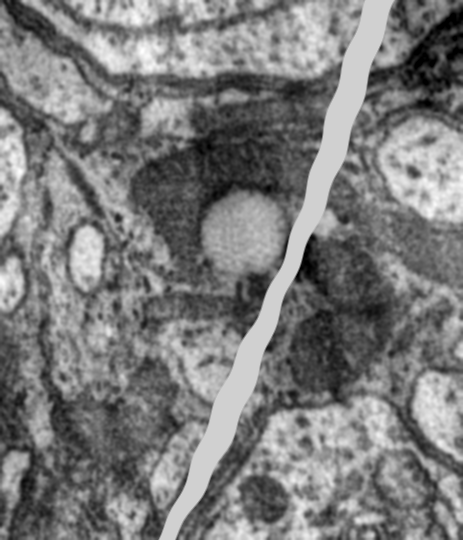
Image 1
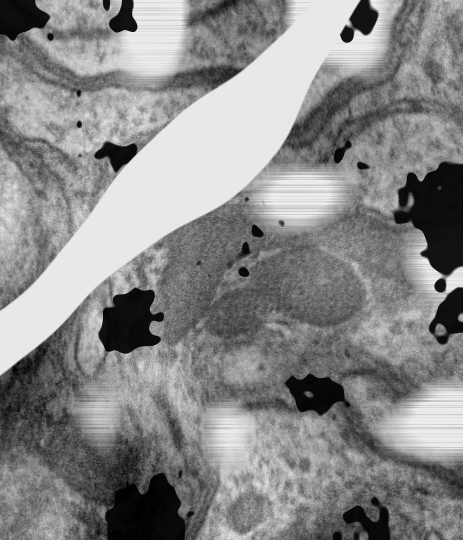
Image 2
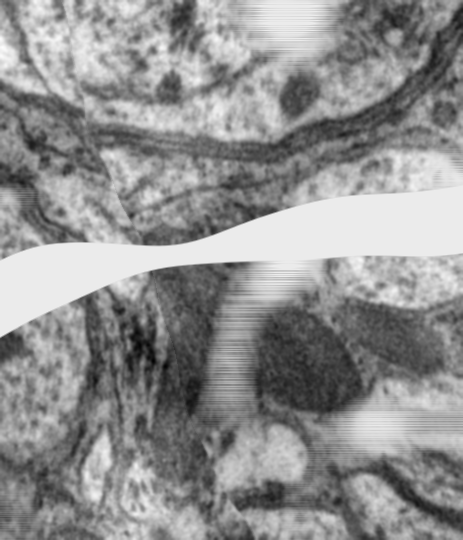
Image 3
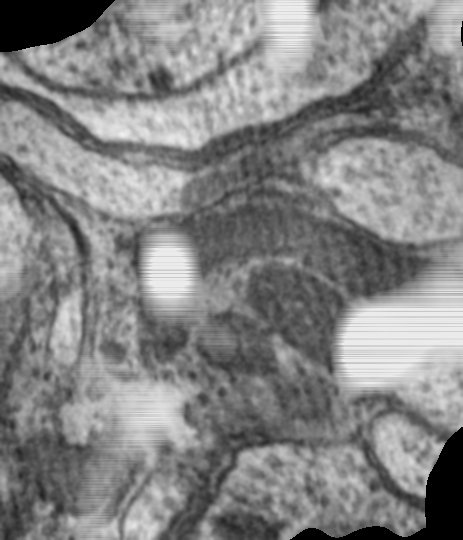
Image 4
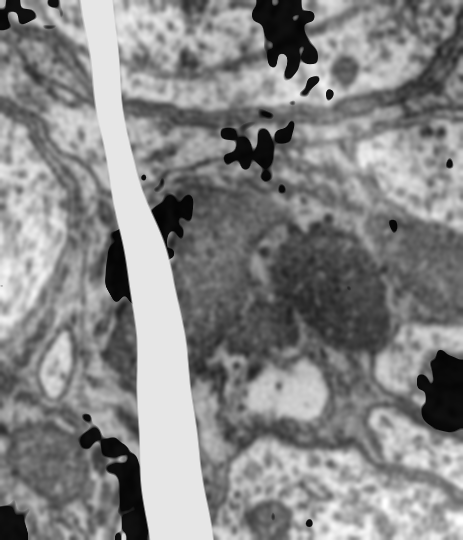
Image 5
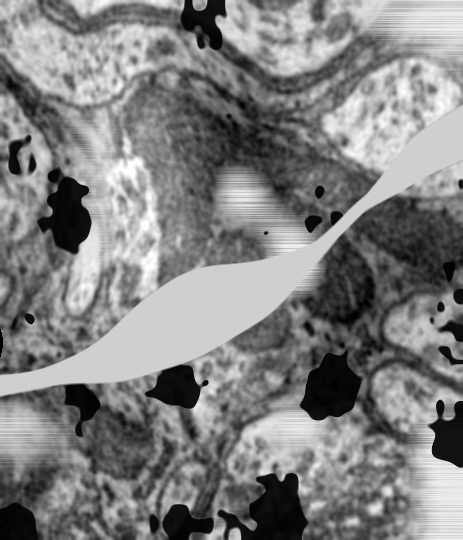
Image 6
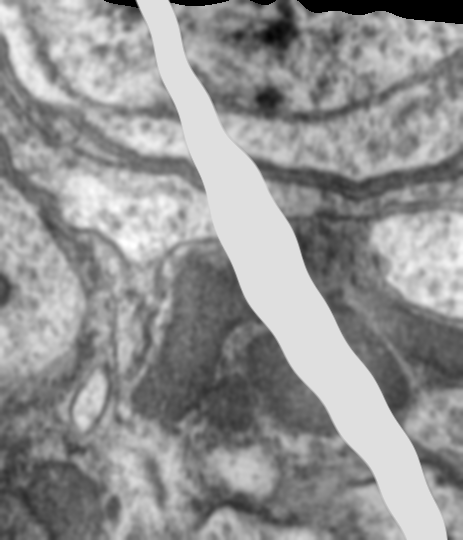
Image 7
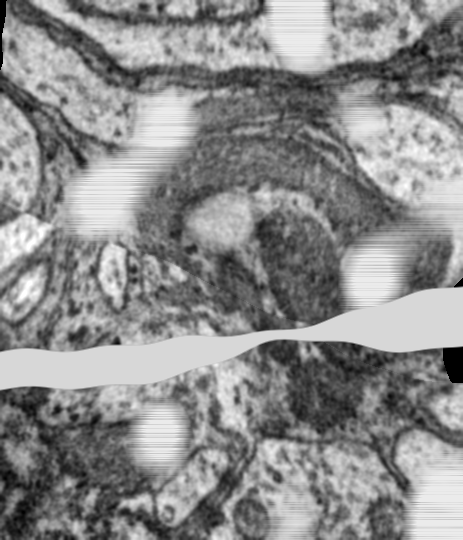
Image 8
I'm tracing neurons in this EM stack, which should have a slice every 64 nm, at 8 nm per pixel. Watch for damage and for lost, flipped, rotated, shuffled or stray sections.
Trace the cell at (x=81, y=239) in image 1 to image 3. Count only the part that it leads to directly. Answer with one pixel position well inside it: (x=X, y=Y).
(x=93, y=476)

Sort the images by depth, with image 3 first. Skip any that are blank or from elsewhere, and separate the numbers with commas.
3, 5, 7, 2, 6, 4, 8, 1

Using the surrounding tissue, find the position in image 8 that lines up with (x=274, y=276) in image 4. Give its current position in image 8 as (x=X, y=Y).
(x=282, y=218)

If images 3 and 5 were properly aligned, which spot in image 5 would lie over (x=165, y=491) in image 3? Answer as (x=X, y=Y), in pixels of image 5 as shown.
(x=122, y=382)

